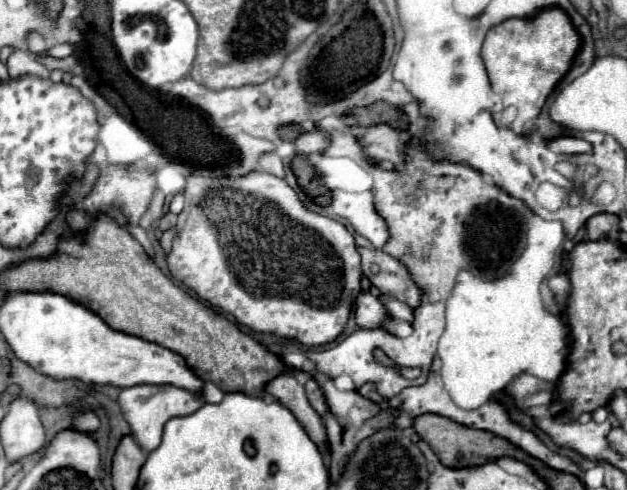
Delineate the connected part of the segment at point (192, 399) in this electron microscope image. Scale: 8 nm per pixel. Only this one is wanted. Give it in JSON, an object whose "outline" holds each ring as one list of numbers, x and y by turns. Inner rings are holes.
{"outline":[[133,386,133,388,123,388,119,392,117,398,125,420,131,426,131,434,135,438,135,442,145,450,145,452,153,452,159,444,161,444,161,434,163,434,163,426,167,420,175,418,175,416,189,416,193,412,197,412,205,400,201,394,191,394,183,388,177,386]]}

